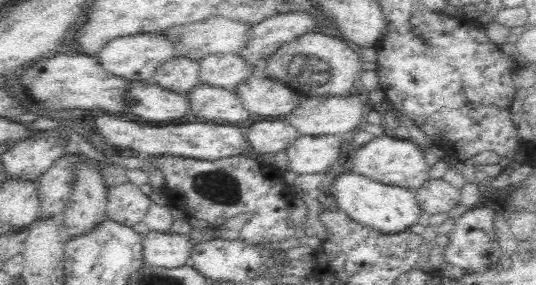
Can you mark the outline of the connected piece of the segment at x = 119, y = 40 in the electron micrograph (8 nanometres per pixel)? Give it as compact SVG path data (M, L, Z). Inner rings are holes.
M161 33L135 34L127 37L117 37L100 48L96 55L99 65L111 74L117 74L128 81L151 81L153 72L163 64L179 56L173 43Z

